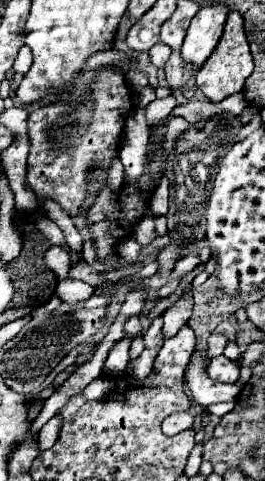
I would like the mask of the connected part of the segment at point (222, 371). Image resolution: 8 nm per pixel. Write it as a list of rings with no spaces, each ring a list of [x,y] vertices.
[[[225,355],[213,357],[207,365],[207,375],[221,383],[235,383],[239,377],[239,365],[229,361]]]

